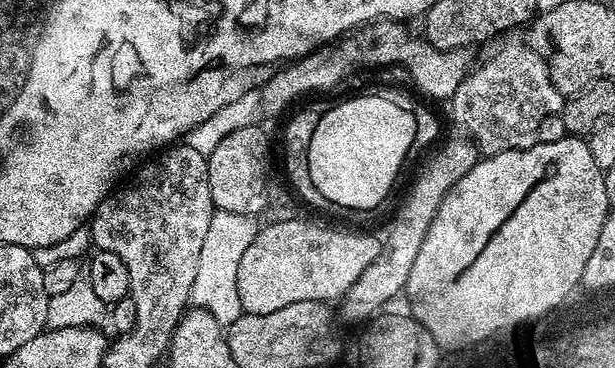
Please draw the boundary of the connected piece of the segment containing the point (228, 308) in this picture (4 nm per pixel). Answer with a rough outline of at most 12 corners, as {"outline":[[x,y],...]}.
{"outline":[[260,221],[209,222],[190,303],[221,326],[244,313],[237,266]]}

